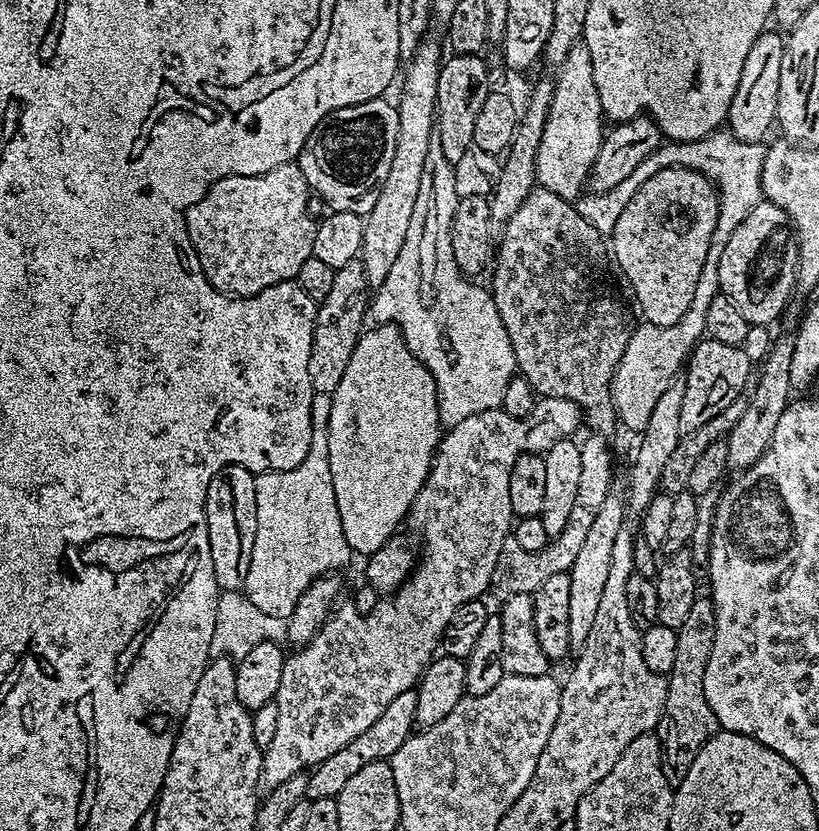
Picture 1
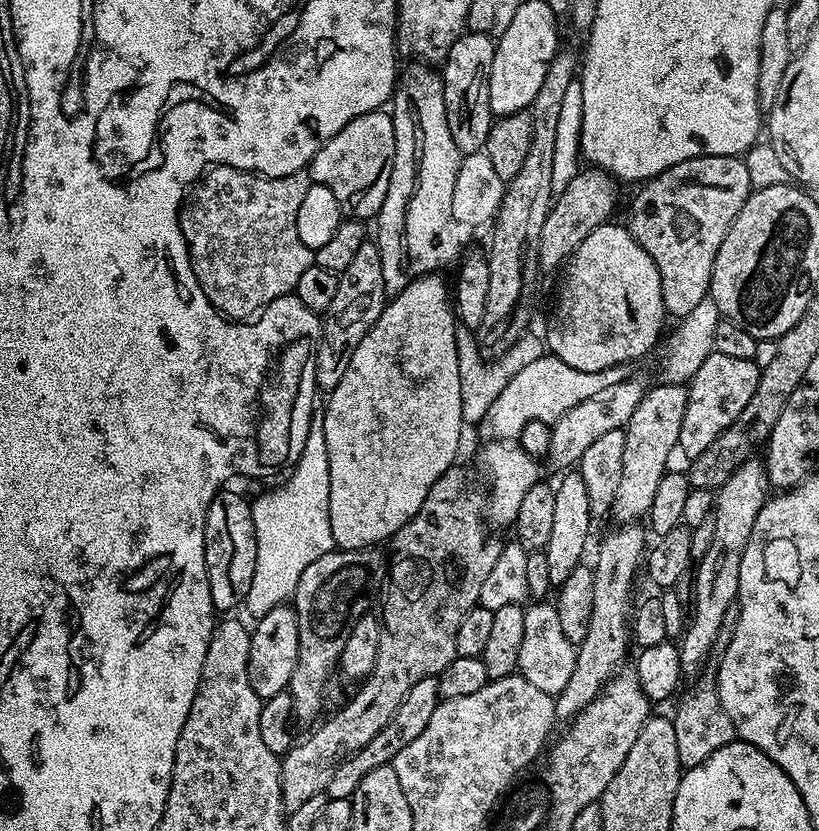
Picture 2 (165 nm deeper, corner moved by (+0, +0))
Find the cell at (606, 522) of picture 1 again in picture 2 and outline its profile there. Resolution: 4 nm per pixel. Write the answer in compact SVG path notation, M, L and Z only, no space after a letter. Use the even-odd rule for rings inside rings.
M663 382L653 383L649 387L648 393L642 398L642 402L638 402L638 410L634 410L634 414L630 414L630 422L627 428L624 429L624 437L626 438L626 450L622 454L622 478L618 485L618 496L614 498L614 506L612 507L610 516L611 519L616 522L640 522L647 517L650 505L654 502L654 493L658 491L658 482L662 482L665 472L669 471L670 464L668 459L671 458L672 452L674 456L674 449L678 445L678 434L682 430L682 418L686 414L686 402L688 401L688 390L685 385L682 384L666 384Z

